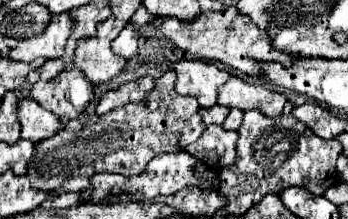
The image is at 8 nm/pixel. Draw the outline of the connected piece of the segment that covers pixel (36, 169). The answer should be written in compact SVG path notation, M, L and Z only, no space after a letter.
M166 71L140 103L118 107L100 117L80 115L76 119L62 119L62 131L58 131L58 135L34 145L34 155L26 171L32 187L46 193L58 193L68 179L90 177L100 171L132 177L140 175L148 161L158 153L184 151L184 147L202 135L206 125L198 115L198 101L194 97L178 95L174 83L174 71Z

